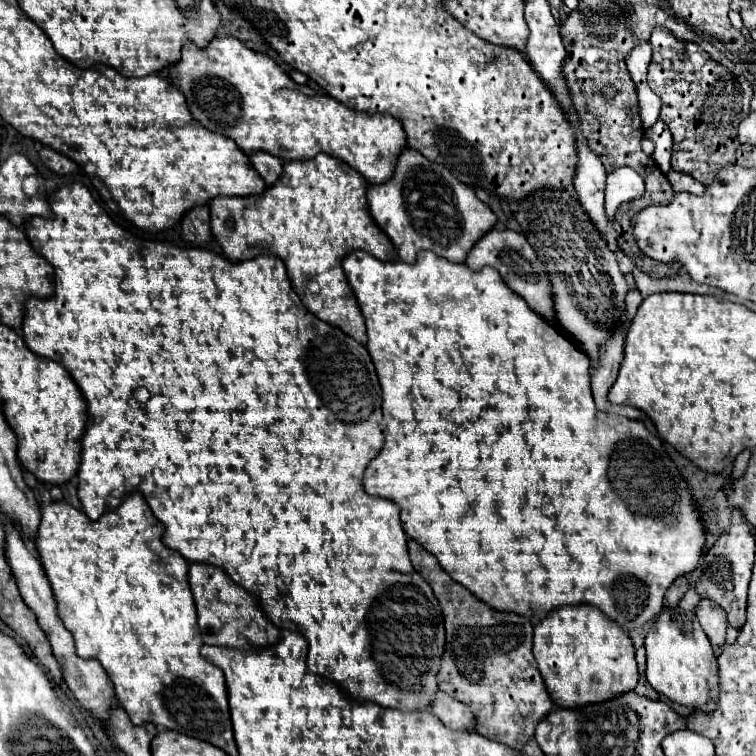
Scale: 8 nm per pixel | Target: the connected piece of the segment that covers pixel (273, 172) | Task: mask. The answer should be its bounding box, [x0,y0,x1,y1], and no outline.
[250,151,282,185]

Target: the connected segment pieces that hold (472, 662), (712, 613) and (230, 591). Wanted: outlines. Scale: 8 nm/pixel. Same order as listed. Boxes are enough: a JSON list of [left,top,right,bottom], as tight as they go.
[[408,539,554,749],[694,597,728,645],[188,563,280,649]]

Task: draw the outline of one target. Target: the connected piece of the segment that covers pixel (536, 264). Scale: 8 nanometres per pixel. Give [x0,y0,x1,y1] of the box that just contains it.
[466,229,554,323]

